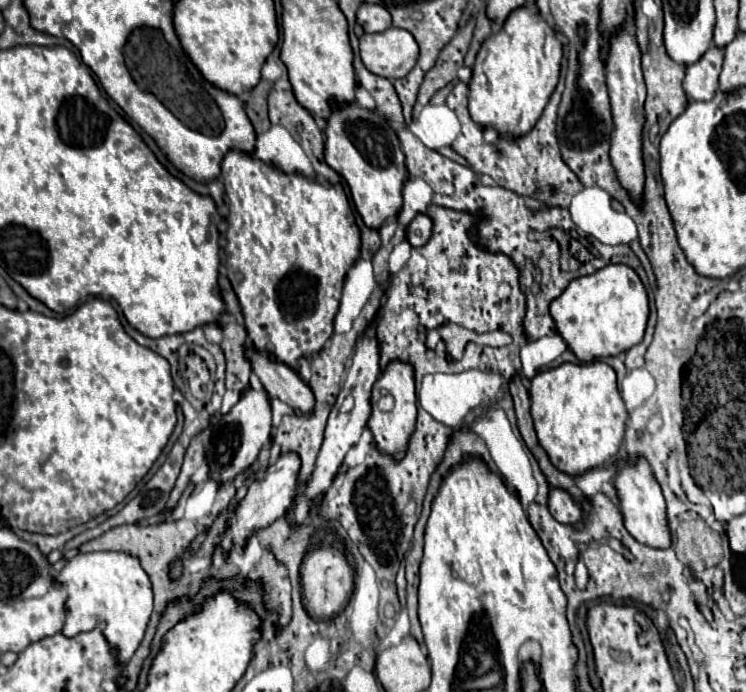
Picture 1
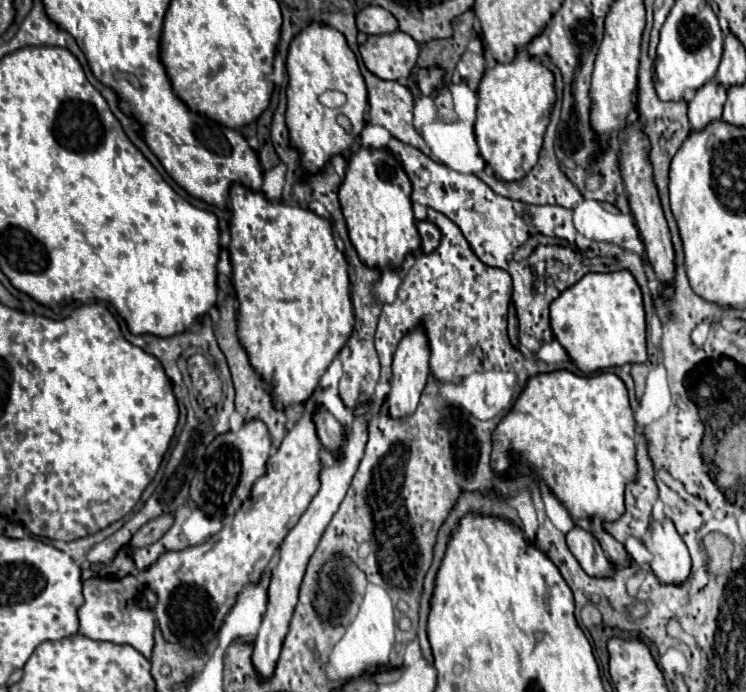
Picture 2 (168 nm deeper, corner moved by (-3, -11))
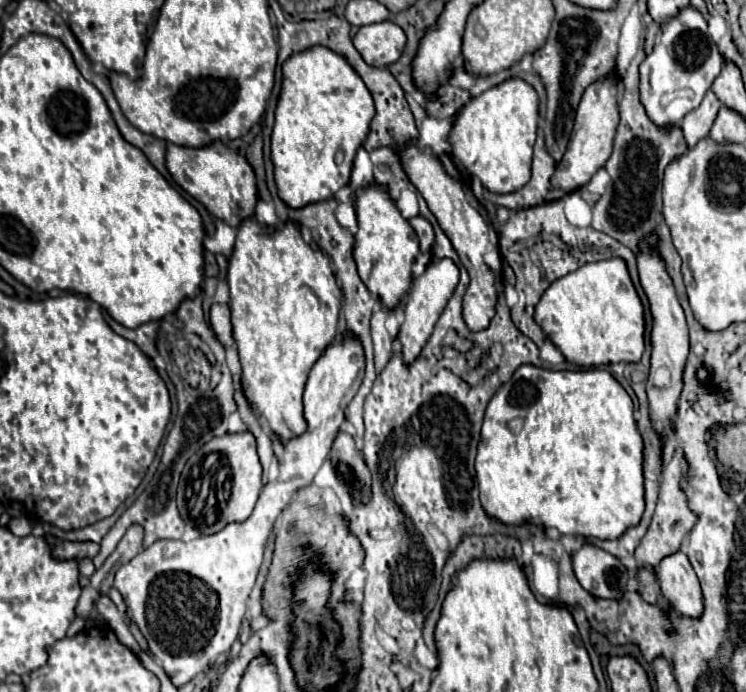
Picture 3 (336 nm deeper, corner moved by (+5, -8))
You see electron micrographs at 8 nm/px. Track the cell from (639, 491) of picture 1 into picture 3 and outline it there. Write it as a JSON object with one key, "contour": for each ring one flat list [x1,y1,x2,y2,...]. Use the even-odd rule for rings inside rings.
{"contour":[[682,551,662,559,656,569,656,577,662,595,670,601,674,611,692,619,702,615,702,589,688,557]]}

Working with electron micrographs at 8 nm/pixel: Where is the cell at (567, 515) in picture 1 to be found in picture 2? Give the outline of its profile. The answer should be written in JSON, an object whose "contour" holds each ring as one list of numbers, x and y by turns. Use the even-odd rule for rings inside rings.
{"contour":[[574,526,566,534,566,544,568,544,570,552,576,556,576,560,580,562,580,566,584,568,586,574,608,576,612,572,612,562,608,560,608,556,600,548,598,540,590,532]]}

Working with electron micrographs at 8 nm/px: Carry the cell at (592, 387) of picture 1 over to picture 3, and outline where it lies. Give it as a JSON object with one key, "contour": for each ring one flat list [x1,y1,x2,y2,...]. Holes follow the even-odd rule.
{"contour":[[522,365,516,369,512,379,504,383,492,401,488,403,482,431,480,431,480,443,478,443,478,455,476,455,476,479,480,487,480,501,486,509,486,515,506,523,506,525,538,525,544,529,558,529,560,535,580,535,580,537,594,537,594,539,618,539,622,537,630,527,636,527,640,523,640,517,644,513,644,455,642,455,644,443,642,435,634,421,634,405,630,395,624,391,624,387,604,369,586,369,586,371,550,371,540,369,534,365]]}

